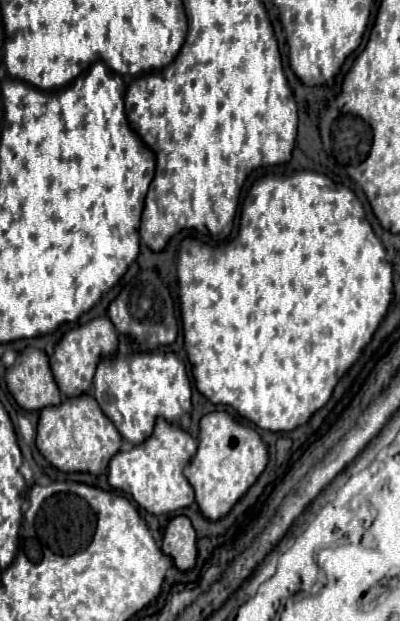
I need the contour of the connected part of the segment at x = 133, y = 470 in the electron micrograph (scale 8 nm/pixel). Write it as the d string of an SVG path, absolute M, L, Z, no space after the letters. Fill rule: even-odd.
M157 419L153 435L133 447L131 451L119 451L109 461L109 485L117 491L129 493L133 501L151 515L167 515L177 509L185 509L195 501L193 487L183 475L183 467L195 457L197 441L177 425Z

